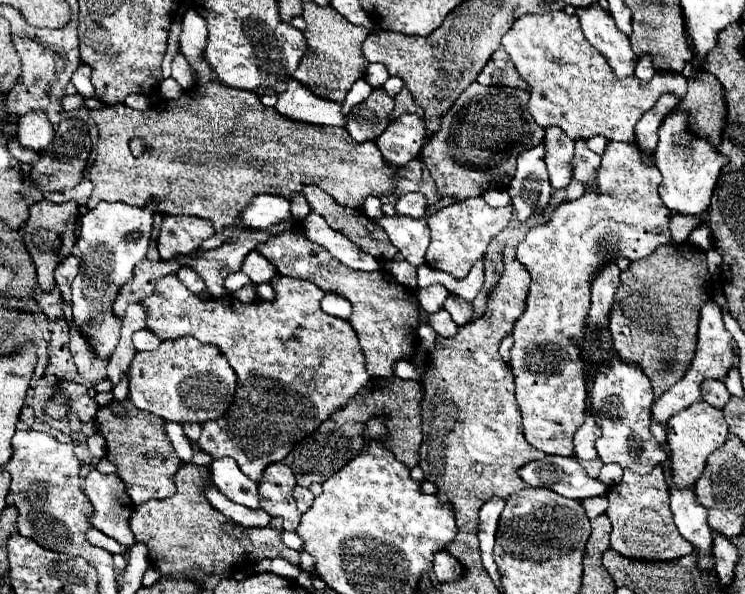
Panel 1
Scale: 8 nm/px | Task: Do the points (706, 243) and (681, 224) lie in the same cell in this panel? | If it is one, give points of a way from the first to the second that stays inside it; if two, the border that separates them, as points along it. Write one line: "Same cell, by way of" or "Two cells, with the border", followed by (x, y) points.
Two cells, with the border (688, 240), (689, 234), (699, 224), (704, 222)

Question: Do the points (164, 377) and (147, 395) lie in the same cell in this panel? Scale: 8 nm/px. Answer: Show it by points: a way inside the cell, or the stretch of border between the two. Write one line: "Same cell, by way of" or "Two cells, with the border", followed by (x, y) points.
Same cell, by way of (154, 385)

